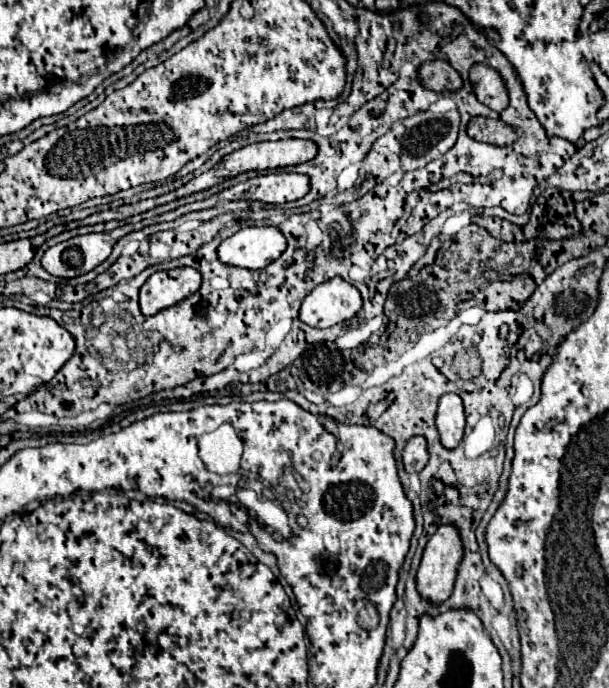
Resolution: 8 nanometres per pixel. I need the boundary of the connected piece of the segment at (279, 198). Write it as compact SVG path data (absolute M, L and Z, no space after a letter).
M268 173L268 175L258 175L254 179L248 179L244 183L238 183L234 185L232 189L228 191L222 191L222 193L216 193L204 201L198 201L198 203L192 203L192 205L184 205L176 211L170 211L170 213L164 213L164 215L158 215L158 217L152 217L152 219L144 219L142 225L136 225L136 229L144 229L148 225L154 225L154 223L162 223L162 221L174 221L176 217L184 215L184 213L190 213L190 211L202 211L202 209L208 209L208 207L214 207L216 201L220 199L230 199L230 201L238 201L238 199L256 199L256 201L262 201L262 203L286 203L286 201L296 201L300 197L304 197L306 193L310 191L310 177L308 175L300 175L300 173Z

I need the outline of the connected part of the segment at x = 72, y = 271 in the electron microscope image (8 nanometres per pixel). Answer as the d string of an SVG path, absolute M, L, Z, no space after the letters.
M108 233L72 237L64 243L50 247L42 257L42 267L54 277L80 277L84 273L90 273L102 261L106 261L112 253L114 243L116 241Z

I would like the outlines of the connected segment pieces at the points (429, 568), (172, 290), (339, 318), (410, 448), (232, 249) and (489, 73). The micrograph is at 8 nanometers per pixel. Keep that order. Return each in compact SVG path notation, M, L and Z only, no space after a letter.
M442 525L428 541L416 573L416 589L430 603L444 603L454 587L456 567L462 559L462 539L458 529Z
M192 267L154 273L140 289L140 309L146 317L174 307L200 289L202 275Z
M336 277L328 283L320 283L304 297L300 319L310 327L326 329L352 319L360 311L360 307L360 291L354 285L346 283L342 277Z
M412 437L402 453L402 463L408 473L420 473L428 463L428 451L426 451L426 439Z
M244 227L218 247L218 259L244 269L264 269L286 249L286 237L276 227Z
M484 63L472 65L470 83L474 87L476 97L492 111L502 111L508 107L508 89L502 75L496 69Z

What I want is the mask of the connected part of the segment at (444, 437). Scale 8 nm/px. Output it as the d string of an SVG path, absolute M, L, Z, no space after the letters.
M446 393L440 397L436 409L436 429L446 449L458 447L464 435L464 407L460 395Z

